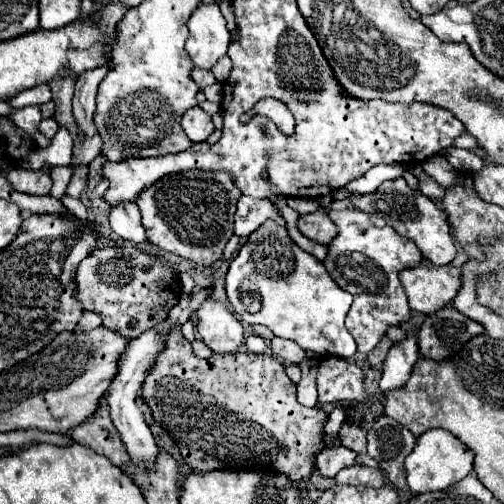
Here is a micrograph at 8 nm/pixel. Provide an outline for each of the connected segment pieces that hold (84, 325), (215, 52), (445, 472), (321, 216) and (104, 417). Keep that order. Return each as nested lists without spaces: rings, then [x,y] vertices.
[[[83,312],[81,320],[79,320],[79,328],[83,332],[89,332],[89,330],[93,330],[97,326],[101,326],[101,318],[97,314],[93,314],[93,312]]]
[[[215,2],[199,4],[189,18],[189,38],[185,44],[195,68],[211,70],[227,54],[229,42],[231,32],[225,26],[219,6]]]
[[[441,428],[427,430],[421,434],[415,442],[413,452],[405,458],[407,468],[407,484],[411,492],[433,492],[433,490],[445,490],[447,486],[463,480],[467,474],[473,472],[473,452],[453,434]]]
[[[323,210],[299,216],[297,228],[301,230],[303,236],[307,236],[319,244],[329,244],[333,240],[333,236],[337,234],[337,226],[327,218],[327,212],[323,212]]]
[[[101,398],[89,422],[83,422],[81,426],[73,428],[71,438],[79,444],[89,446],[101,456],[107,456],[119,468],[129,462],[129,454],[125,454],[125,446],[121,446],[121,436],[117,434],[117,428],[109,418],[109,406],[105,398]]]

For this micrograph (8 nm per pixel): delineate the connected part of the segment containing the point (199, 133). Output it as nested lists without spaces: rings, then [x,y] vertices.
[[[193,106],[183,114],[181,126],[185,130],[185,134],[189,138],[193,138],[193,142],[203,142],[207,140],[207,136],[215,130],[211,116],[207,112],[203,112],[201,106]]]

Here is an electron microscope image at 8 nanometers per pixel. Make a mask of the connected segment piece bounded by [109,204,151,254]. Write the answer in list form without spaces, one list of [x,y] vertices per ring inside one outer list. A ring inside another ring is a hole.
[[[119,204],[111,208],[111,228],[119,238],[125,238],[149,254],[151,242],[145,238],[145,228],[141,226],[141,214],[135,204]]]

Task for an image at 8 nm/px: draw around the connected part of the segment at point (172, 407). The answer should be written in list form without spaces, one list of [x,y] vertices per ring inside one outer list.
[[[181,326],[165,336],[165,350],[157,356],[157,362],[149,370],[143,386],[141,398],[149,406],[153,418],[169,432],[181,450],[183,460],[195,472],[211,470],[257,470],[271,468],[285,474],[291,482],[303,484],[311,478],[315,470],[317,452],[325,448],[325,424],[329,414],[315,406],[305,408],[297,402],[295,384],[287,378],[285,366],[269,354],[231,354],[231,356],[211,356],[197,358],[191,352],[191,344],[181,334]]]

